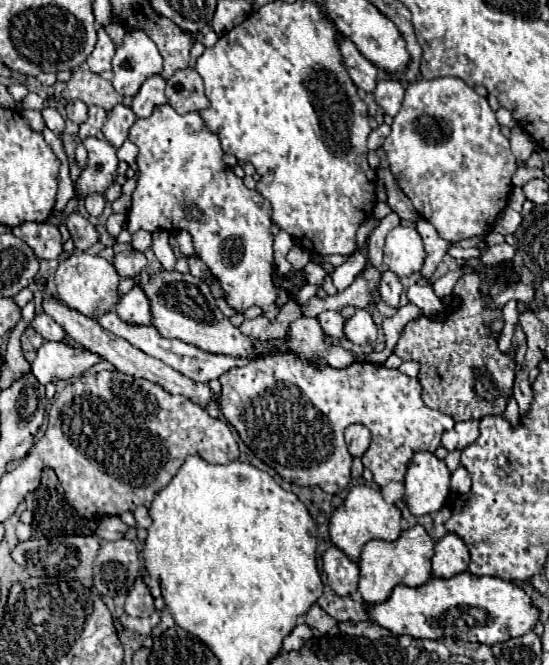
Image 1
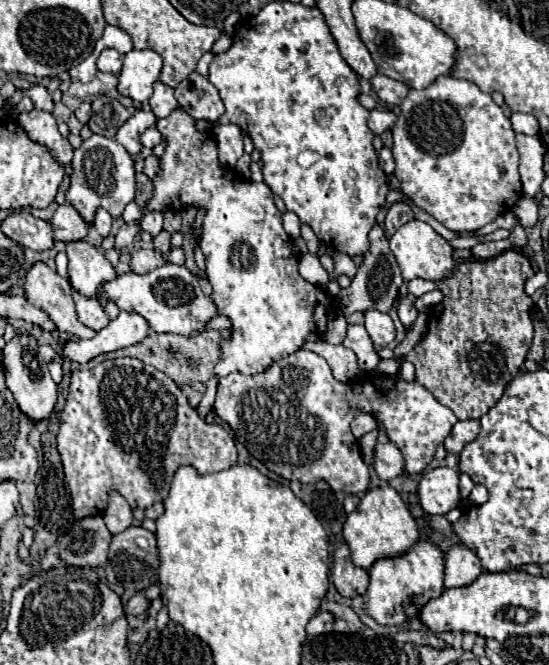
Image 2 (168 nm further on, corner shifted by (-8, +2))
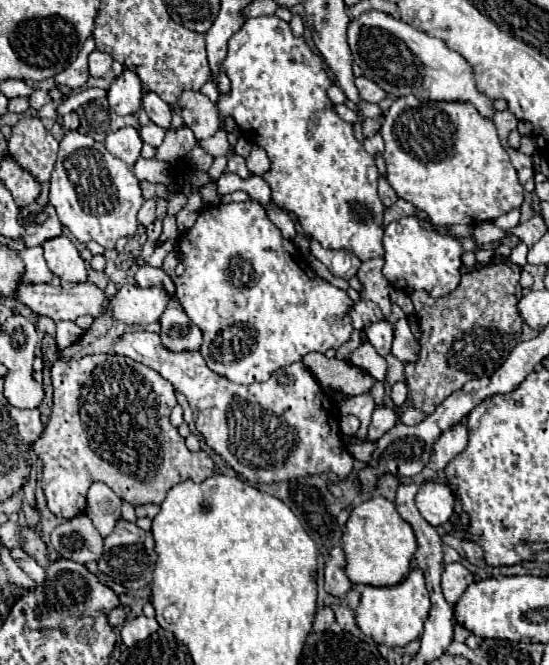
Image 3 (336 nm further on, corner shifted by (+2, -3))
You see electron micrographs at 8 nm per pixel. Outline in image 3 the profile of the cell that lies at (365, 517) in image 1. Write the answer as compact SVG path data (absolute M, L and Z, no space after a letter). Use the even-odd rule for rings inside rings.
M382 496L370 498L350 512L342 546L348 560L346 574L350 582L370 586L400 584L412 570L414 552L418 548L412 526L396 512L396 506Z

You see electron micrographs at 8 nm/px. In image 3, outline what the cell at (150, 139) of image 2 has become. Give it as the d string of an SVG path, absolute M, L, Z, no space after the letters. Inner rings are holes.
M148 124L148 126L144 126L144 128L140 130L142 140L144 140L146 144L156 146L156 148L162 144L164 134L166 134L166 130L164 130L164 128L160 128L160 126L156 126L156 124Z

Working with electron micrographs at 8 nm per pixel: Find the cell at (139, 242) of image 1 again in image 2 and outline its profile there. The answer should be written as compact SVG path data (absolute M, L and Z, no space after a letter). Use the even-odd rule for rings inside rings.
M150 211L142 217L142 231L150 233L152 237L156 237L162 231L162 213L160 211Z

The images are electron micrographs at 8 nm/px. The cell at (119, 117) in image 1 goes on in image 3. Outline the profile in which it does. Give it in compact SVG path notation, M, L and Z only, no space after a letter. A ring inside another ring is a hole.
M120 128L116 132L110 132L106 136L106 150L110 154L114 154L116 158L124 160L128 166L132 166L138 158L140 158L140 150L142 150L142 138L138 134L138 130L134 128Z

